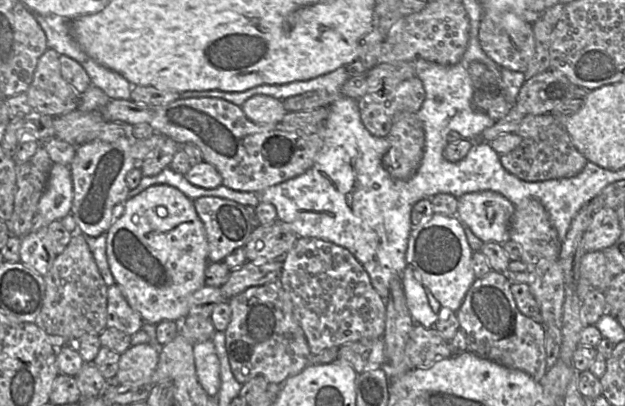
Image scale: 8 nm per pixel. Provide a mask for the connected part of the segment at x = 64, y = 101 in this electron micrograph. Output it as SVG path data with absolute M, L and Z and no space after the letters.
M48 48L38 59L26 94L33 111L52 117L78 109L80 100L61 75L59 54Z

